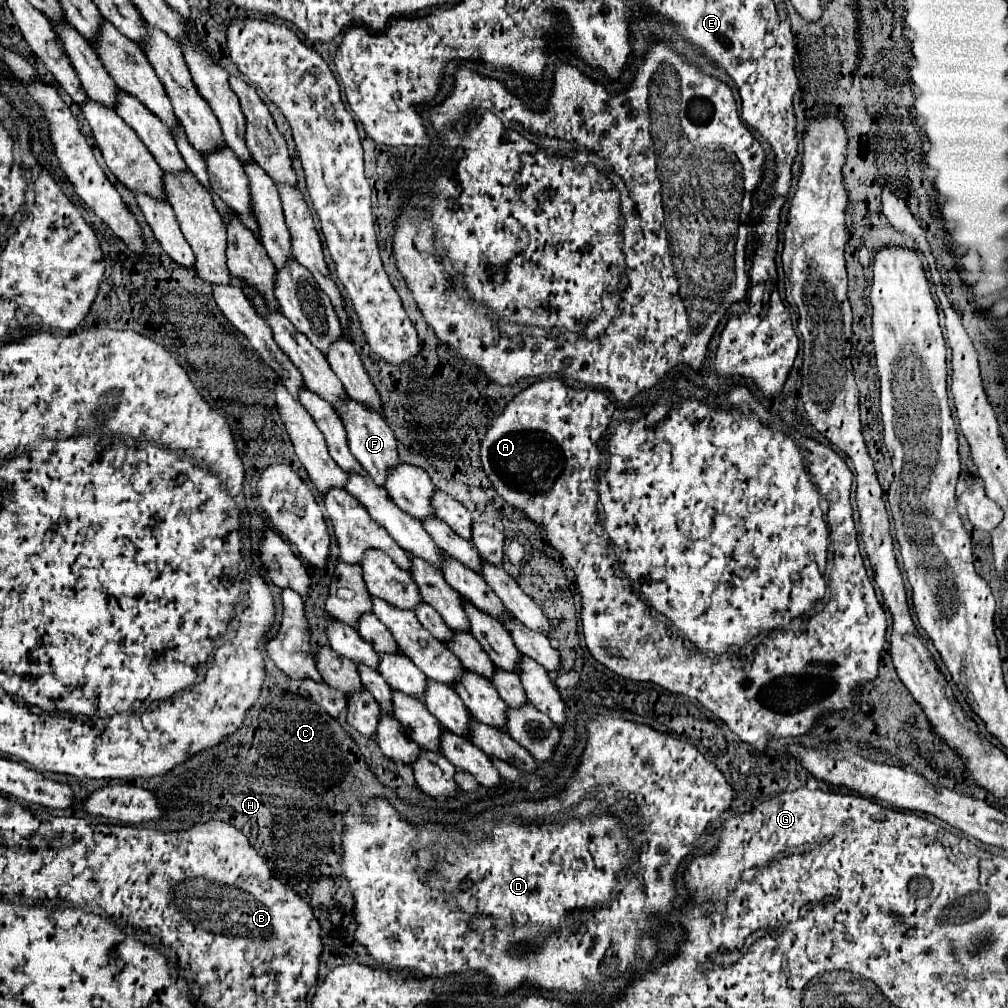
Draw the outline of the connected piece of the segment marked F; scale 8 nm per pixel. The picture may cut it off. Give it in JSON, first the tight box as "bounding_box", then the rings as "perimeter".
{"bounding_box":[335,395,397,485],"perimeter":[[[349,395],[341,401],[337,401],[335,405],[337,413],[345,413],[345,417],[341,417],[345,431],[347,431],[347,441],[349,441],[349,449],[353,453],[353,457],[363,465],[363,469],[373,477],[373,481],[377,485],[385,485],[385,473],[389,467],[397,465],[397,441],[395,441],[395,433],[393,429],[387,425],[385,417],[381,417],[381,413],[373,413],[373,409],[369,409],[367,405],[361,405],[361,401],[353,401]]]}

